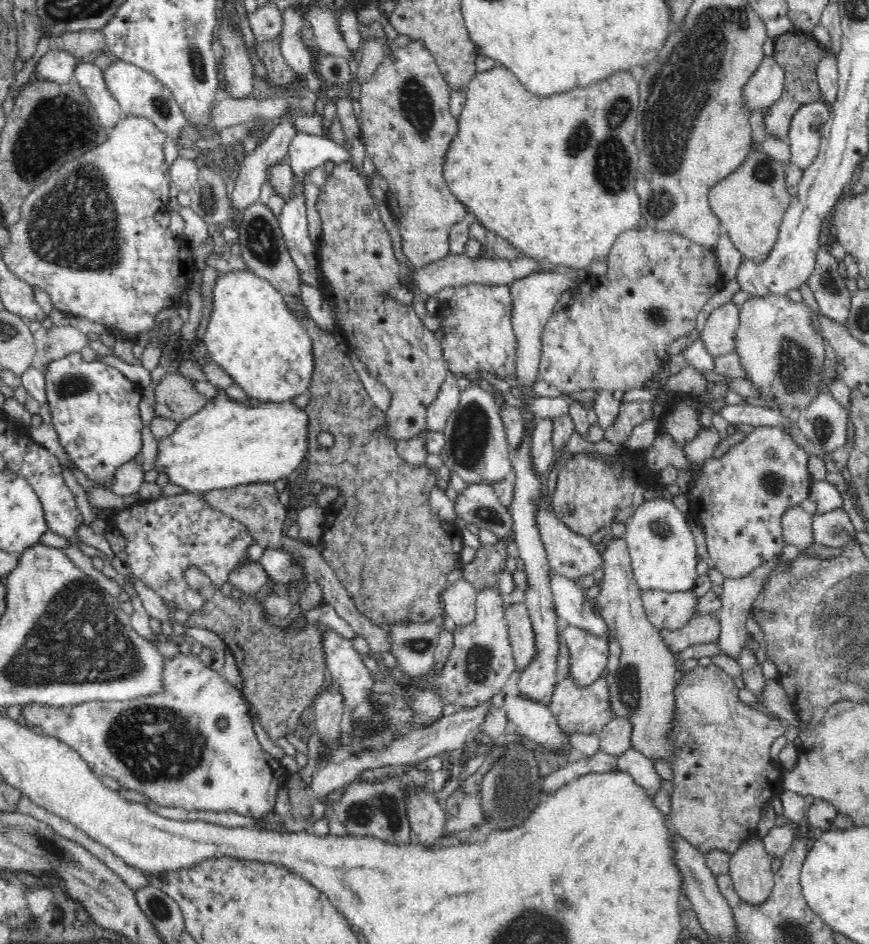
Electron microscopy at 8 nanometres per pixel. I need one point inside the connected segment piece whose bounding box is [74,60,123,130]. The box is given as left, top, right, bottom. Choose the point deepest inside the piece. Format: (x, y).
(91, 78)

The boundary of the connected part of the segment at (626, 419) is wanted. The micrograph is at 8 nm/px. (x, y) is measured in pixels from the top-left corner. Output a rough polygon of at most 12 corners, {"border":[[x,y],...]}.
{"border":[[650,401],[625,402],[603,440],[622,445],[652,418]]}

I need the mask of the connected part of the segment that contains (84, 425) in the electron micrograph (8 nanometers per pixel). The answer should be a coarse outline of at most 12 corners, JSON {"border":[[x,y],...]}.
{"border":[[79,352],[42,368],[51,423],[103,486],[142,448],[142,387]]}

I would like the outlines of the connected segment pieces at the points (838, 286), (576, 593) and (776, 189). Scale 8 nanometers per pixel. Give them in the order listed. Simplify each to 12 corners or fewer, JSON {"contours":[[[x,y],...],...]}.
{"contours":[[[828,246],[816,253],[807,284],[819,310],[845,325],[852,292]],[[553,571],[560,621],[606,641],[612,632],[580,586]],[[756,146],[708,191],[743,258],[764,260],[790,201],[782,164]]]}

